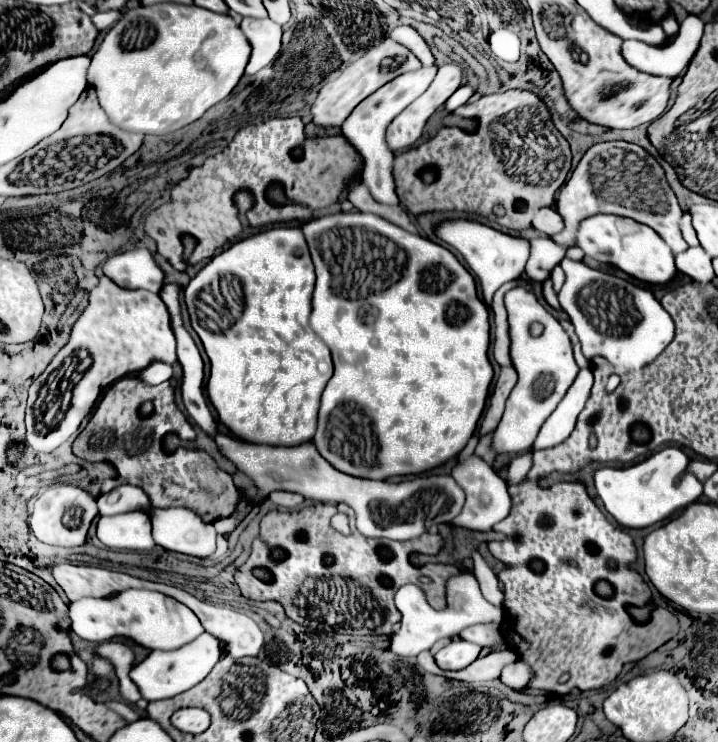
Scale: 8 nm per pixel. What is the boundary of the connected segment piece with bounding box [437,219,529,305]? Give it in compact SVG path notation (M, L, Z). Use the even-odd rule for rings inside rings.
M461 219L459 221L445 221L437 227L437 235L445 243L453 245L467 259L467 265L479 277L479 283L483 289L483 299L487 305L491 305L493 293L503 283L521 277L525 263L529 259L529 241L511 237L511 235L501 233L501 231L495 231L495 229L481 225L477 221L461 221Z

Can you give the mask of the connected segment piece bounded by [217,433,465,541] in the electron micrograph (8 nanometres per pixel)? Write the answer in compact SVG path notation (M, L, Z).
M219 433L217 447L235 463L237 469L245 471L255 481L261 497L269 495L271 491L283 489L301 493L305 499L319 503L347 503L357 513L357 529L365 537L387 537L399 541L419 537L433 523L439 525L453 521L461 513L465 503L463 489L459 489L455 479L449 475L419 475L399 483L347 477L345 473L339 473L337 469L327 465L327 461L323 461L323 457L315 453L313 443L303 443L297 447L267 447L235 441Z

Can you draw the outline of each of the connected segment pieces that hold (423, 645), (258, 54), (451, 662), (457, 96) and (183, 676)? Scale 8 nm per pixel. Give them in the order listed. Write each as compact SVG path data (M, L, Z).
M461 569L457 575L453 575L447 581L447 607L441 611L433 611L427 615L426 599L423 591L414 584L400 587L394 597L397 609L401 611L401 627L397 633L391 635L391 651L403 657L417 657L423 649L431 649L435 641L441 637L455 637L463 627L485 623L485 625L497 625L497 631L501 631L501 625L505 623L505 609L491 605L479 591L477 577L473 571Z
M247 17L241 21L241 29L253 47L245 75L255 75L259 69L277 59L281 49L281 27L271 19Z
M455 637L451 639L449 645L445 645L435 653L435 663L447 671L459 671L471 665L479 657L479 651L481 651L479 645Z
M463 85L463 87L459 87L459 89L447 99L447 109L449 109L449 111L455 111L457 107L465 105L473 93L475 93L475 87L471 87L471 85Z
M201 633L195 641L173 649L173 651L153 651L145 661L135 665L129 673L131 680L137 685L142 698L147 701L157 701L174 697L197 683L201 683L215 663L221 659L221 641L211 633Z

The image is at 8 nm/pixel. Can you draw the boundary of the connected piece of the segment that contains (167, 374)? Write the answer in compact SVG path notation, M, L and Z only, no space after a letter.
M151 363L147 369L143 369L143 371L139 373L139 379L141 379L141 381L145 381L147 385L159 385L159 383L163 383L163 381L171 379L171 375L173 375L171 365Z

